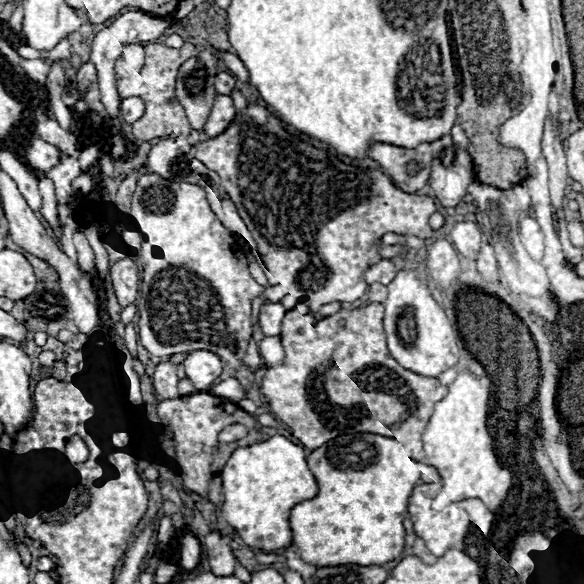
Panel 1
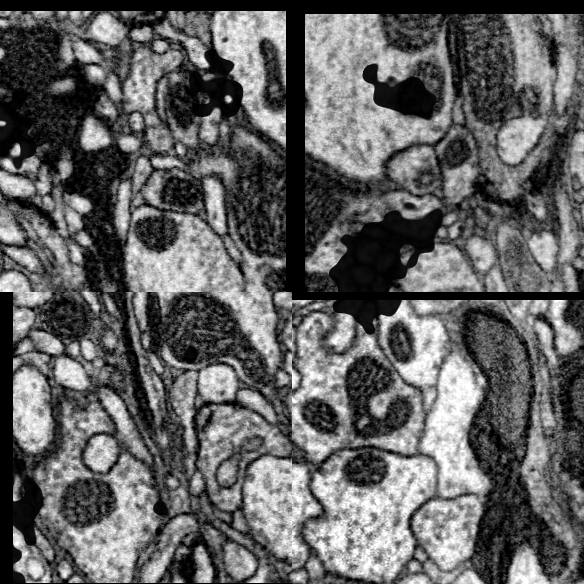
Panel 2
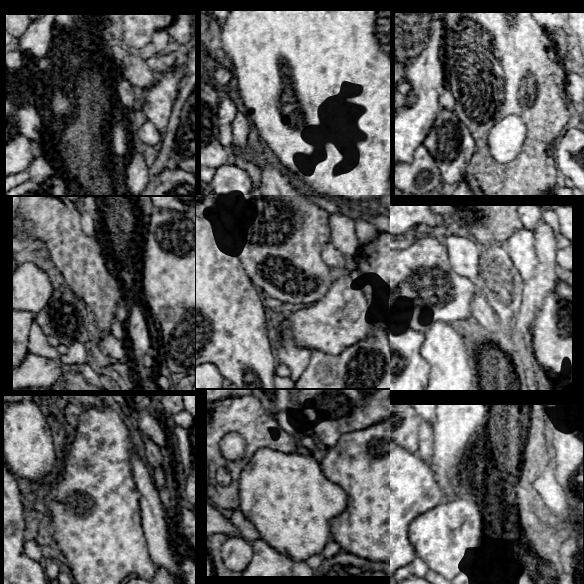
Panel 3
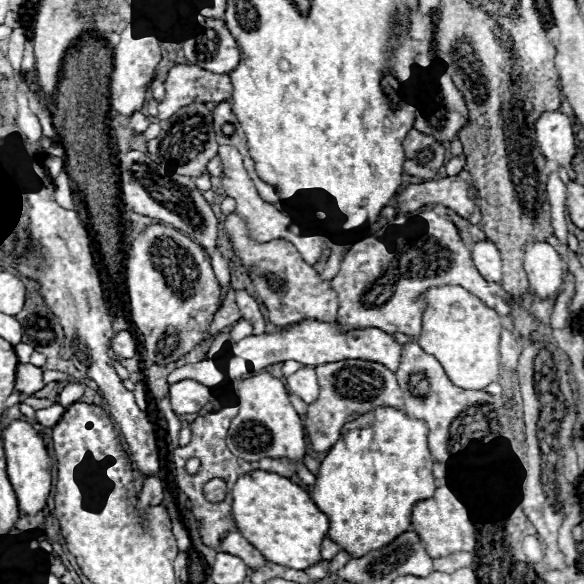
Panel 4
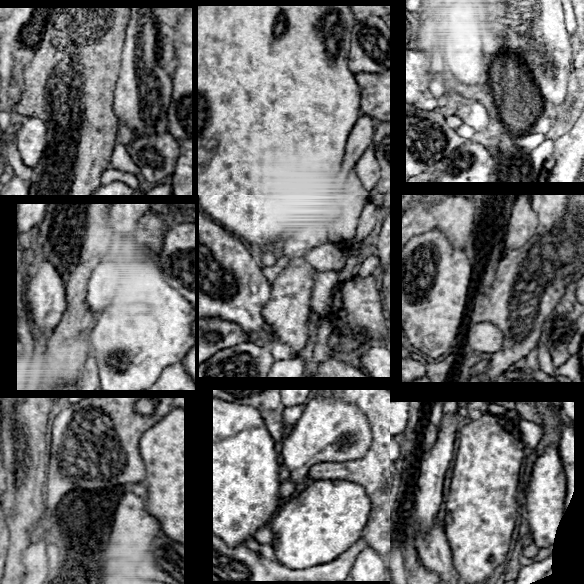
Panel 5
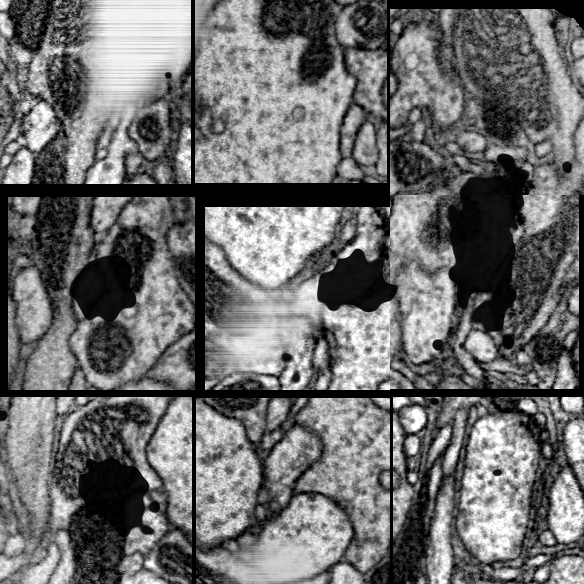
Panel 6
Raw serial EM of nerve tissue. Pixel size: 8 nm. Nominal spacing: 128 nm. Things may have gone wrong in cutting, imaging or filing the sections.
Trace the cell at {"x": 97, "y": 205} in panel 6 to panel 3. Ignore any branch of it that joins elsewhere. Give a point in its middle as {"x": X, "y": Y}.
{"x": 396, "y": 213}

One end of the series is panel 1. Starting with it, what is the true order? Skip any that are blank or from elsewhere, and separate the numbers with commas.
1, 2, 3, 4, 5, 6

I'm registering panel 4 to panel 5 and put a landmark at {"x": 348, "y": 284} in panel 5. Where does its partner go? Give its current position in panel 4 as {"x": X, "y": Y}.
{"x": 239, "y": 296}

